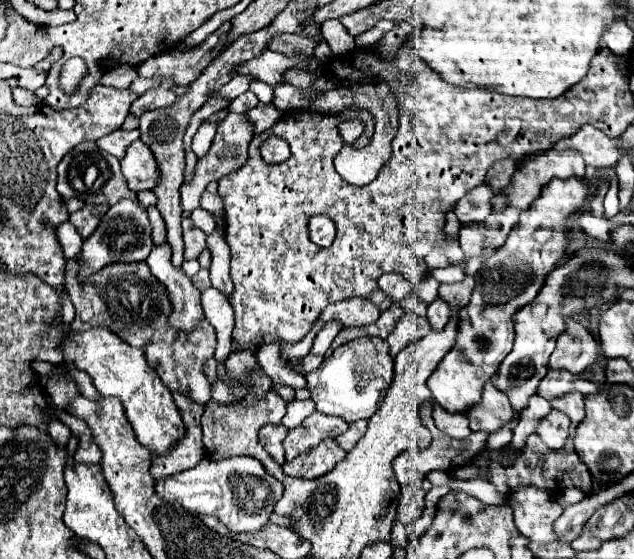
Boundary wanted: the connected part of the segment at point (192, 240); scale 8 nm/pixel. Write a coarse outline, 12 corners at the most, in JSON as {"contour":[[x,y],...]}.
{"contour":[[182,220],[184,260],[198,260],[206,234]]}

